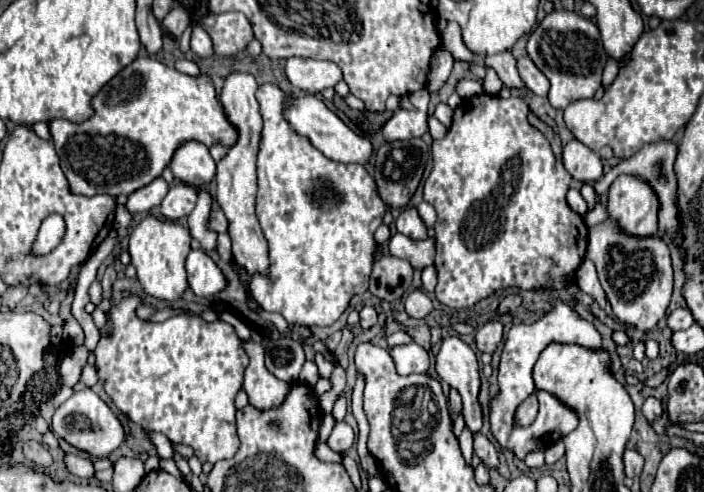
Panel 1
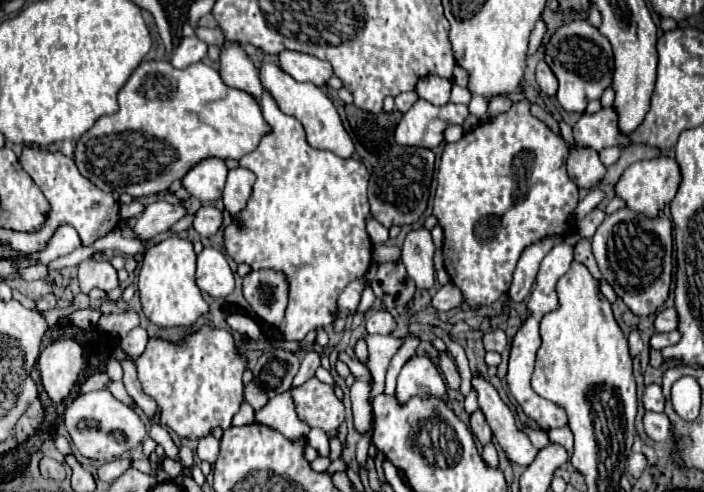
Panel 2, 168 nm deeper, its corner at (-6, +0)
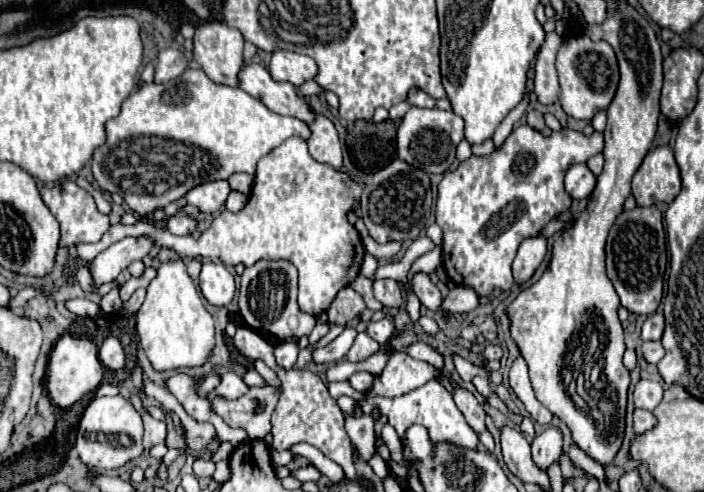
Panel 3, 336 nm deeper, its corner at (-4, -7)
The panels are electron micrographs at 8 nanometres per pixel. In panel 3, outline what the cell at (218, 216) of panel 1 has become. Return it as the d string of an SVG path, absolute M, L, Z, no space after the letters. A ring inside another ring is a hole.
M175 214L167 222L167 230L171 234L181 234L181 236L191 236L197 232L197 220L187 216L187 214Z

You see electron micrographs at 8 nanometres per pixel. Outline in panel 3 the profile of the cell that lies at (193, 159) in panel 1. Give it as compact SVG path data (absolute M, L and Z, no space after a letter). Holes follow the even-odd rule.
M213 180L205 182L201 186L195 186L187 192L187 202L197 206L203 214L215 214L227 200L229 194L229 182L227 180Z

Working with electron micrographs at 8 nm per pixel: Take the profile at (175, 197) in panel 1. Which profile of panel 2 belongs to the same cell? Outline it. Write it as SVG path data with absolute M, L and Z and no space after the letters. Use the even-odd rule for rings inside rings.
M153 201L145 207L141 217L133 225L135 239L147 241L161 233L167 233L171 229L171 225L175 221L179 221L183 215L185 215L185 209L181 207L181 203L171 205L167 201Z

